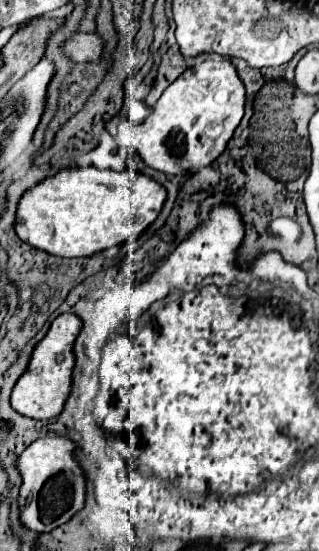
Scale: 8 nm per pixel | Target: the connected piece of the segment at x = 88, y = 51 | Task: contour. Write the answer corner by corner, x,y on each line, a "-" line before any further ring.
76,33
64,47
74,61
78,63
94,63
102,57
104,51
104,41
100,35
90,35
90,33

